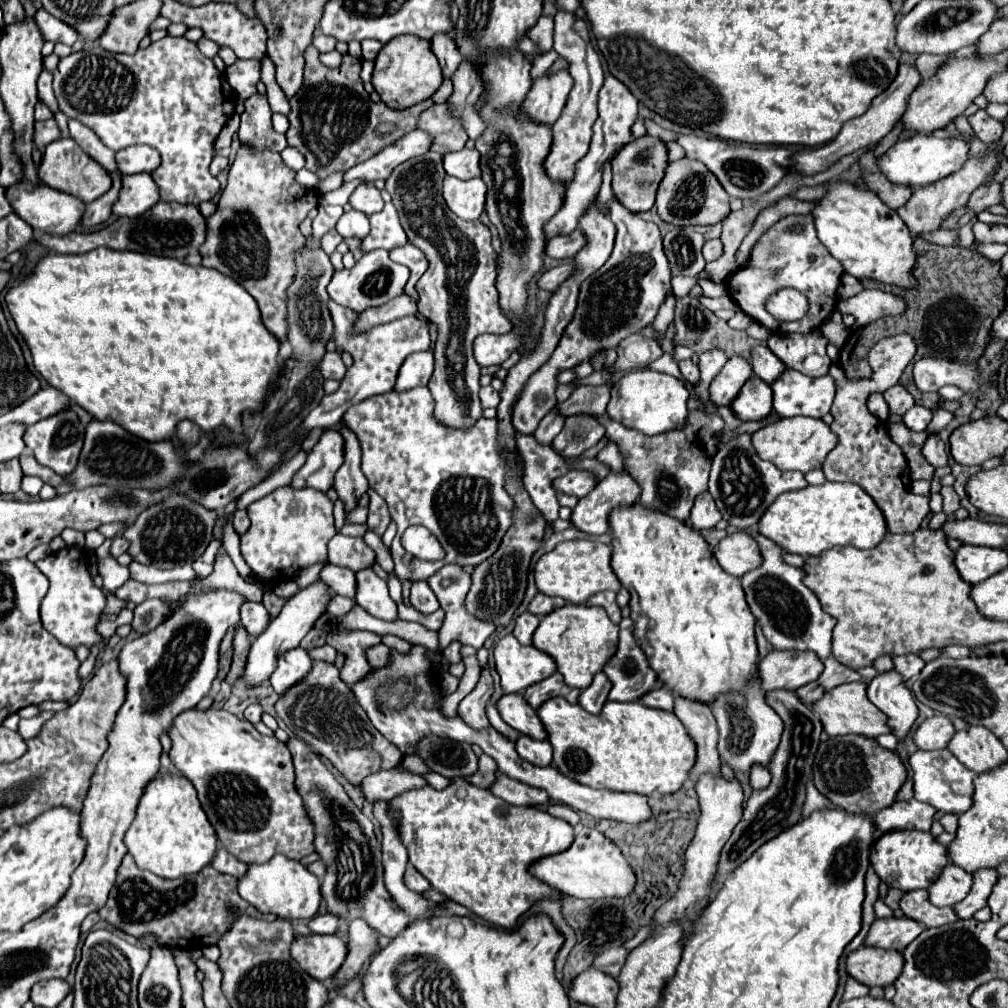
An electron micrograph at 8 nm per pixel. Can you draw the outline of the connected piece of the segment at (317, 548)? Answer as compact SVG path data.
M290 486L276 488L272 494L248 506L250 528L240 536L240 550L248 566L262 580L294 578L300 568L326 558L328 542L336 534L332 502L324 492L314 488L292 490Z

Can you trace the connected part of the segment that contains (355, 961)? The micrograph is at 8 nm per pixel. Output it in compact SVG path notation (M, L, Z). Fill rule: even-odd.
M350 920L346 948L348 948L348 954L342 968L332 978L332 984L334 984L332 990L344 986L350 980L360 978L364 964L368 964L374 958L374 954L380 952L378 932L372 926L368 926L366 920Z

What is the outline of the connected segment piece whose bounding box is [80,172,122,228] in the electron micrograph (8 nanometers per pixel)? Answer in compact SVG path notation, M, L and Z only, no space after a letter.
M114 172L112 174L112 188L104 196L100 196L98 200L86 204L86 210L84 210L84 216L82 216L82 222L80 222L84 228L94 228L94 226L104 224L108 220L108 216L112 214L110 212L110 206L118 198L120 186L122 186L120 184L120 174Z

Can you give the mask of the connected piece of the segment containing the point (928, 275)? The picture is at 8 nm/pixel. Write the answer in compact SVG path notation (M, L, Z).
M916 238L914 242L918 256L918 268L914 270L914 276L920 280L918 288L914 288L914 292L902 292L908 308L900 316L886 316L850 332L838 356L838 364L846 372L846 378L868 378L872 374L872 368L868 366L870 348L878 340L894 334L910 334L914 338L918 346L914 360L936 356L956 362L978 362L986 350L992 322L1006 306L1006 280L998 274L1000 264L984 258L974 248L974 244L970 248L946 248L930 244L922 238Z

